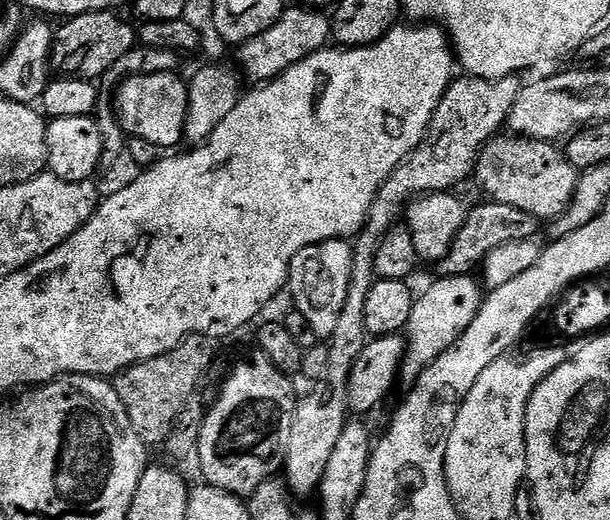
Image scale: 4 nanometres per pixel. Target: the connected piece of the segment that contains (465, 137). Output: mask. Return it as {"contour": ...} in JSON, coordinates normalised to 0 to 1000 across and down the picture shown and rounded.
{"contour":[[[764,142],[741,152],[710,219],[700,263],[659,315],[651,317],[644,335],[625,358],[602,413],[602,429],[579,462],[572,565],[566,573],[566,596],[559,596],[552,635],[546,635],[536,662],[539,712],[533,712],[525,731],[515,733],[511,746],[516,748],[484,781],[467,879],[467,931],[485,956],[503,954],[508,946],[511,952],[521,940],[526,919],[533,919],[533,896],[539,896],[546,863],[552,860],[572,812],[569,744],[579,704],[597,665],[605,660],[598,627],[598,585],[605,558],[618,537],[615,498],[618,481],[625,481],[625,465],[662,421],[667,396],[675,385],[708,369],[739,369],[764,338],[770,340],[777,333],[779,313],[785,308],[792,283],[820,260],[838,229],[838,213],[854,167],[852,156],[848,156],[844,146],[797,154]]]}

